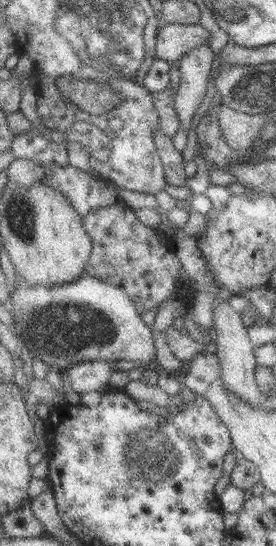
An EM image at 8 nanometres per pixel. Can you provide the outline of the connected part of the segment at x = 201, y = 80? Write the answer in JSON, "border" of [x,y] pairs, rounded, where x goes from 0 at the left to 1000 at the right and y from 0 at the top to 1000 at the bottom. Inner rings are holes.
{"border":[[[714,84],[649,110],[652,154],[630,174],[634,205],[659,238],[681,244],[692,223],[750,167],[750,145],[779,108],[757,84]]]}

